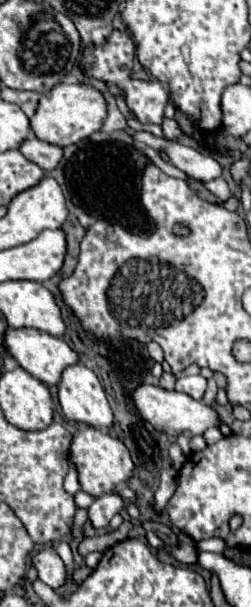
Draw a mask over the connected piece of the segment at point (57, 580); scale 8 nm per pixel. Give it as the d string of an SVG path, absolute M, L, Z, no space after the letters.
M42 547L40 551L36 551L32 557L32 567L36 567L40 581L50 585L52 589L58 589L66 579L66 565L54 551L54 547Z

